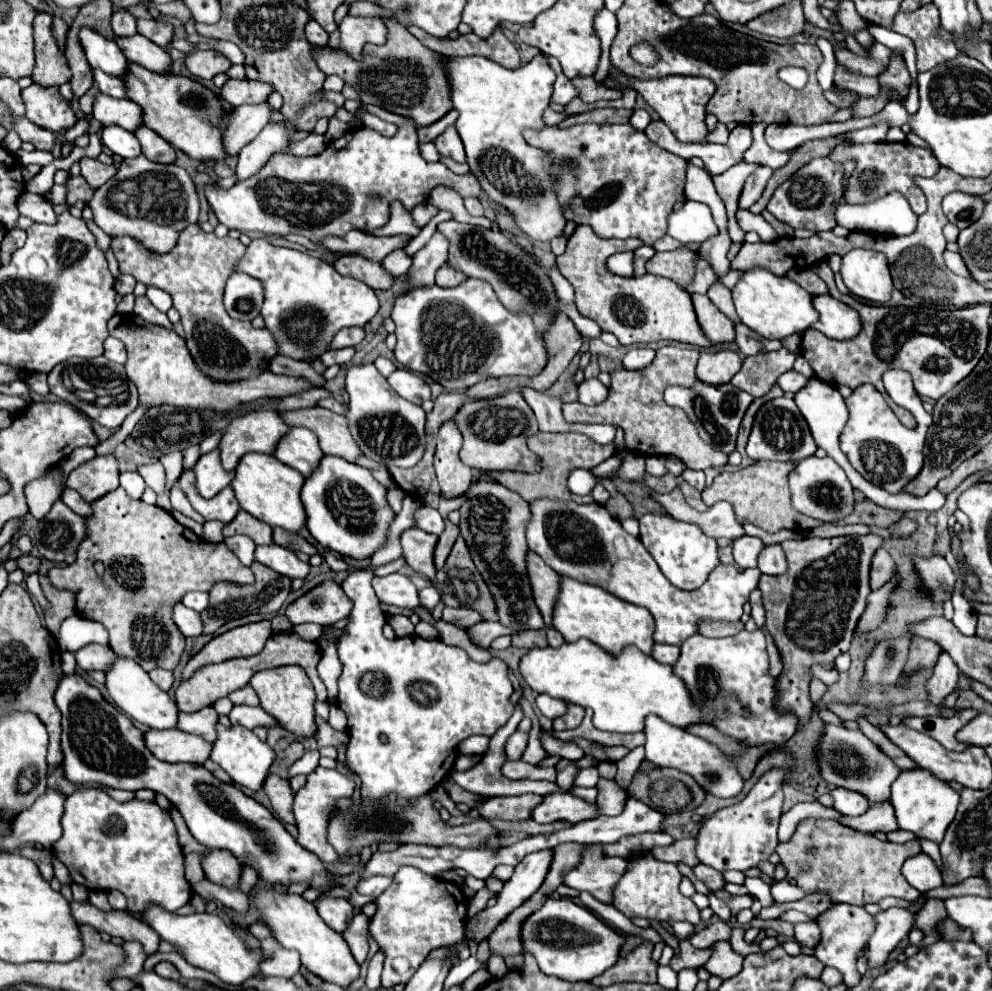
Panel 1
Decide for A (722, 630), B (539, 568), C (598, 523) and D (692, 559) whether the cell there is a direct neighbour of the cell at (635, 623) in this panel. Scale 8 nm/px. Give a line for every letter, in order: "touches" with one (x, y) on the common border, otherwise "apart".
A: apart
B: touches (555, 601)
C: touches (618, 597)
D: apart

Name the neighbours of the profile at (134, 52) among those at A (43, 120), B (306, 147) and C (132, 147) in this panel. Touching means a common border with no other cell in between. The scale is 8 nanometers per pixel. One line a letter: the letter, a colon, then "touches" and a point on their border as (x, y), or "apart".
A: apart
B: apart
C: apart

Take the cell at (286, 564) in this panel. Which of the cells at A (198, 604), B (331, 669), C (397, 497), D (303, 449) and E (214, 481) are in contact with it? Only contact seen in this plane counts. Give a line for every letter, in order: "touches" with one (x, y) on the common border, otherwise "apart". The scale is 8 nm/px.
A: apart
B: apart
C: apart
D: apart
E: apart

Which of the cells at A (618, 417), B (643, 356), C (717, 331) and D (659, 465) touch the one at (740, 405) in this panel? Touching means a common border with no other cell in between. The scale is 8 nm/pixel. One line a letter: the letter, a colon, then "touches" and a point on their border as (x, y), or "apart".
A: touches (688, 417)
B: apart
C: apart
D: apart

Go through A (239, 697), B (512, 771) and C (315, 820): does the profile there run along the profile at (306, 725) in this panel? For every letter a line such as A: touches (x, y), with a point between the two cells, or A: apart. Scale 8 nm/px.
A: touches (255, 693)
B: apart
C: apart

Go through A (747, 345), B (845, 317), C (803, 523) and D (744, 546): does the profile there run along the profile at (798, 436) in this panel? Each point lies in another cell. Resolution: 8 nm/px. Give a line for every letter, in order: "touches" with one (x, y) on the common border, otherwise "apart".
A: apart
B: apart
C: touches (774, 460)
D: apart

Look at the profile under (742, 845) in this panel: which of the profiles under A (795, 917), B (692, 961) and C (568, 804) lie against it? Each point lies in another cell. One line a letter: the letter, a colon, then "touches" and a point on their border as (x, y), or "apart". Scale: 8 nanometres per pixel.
A: apart
B: apart
C: apart

